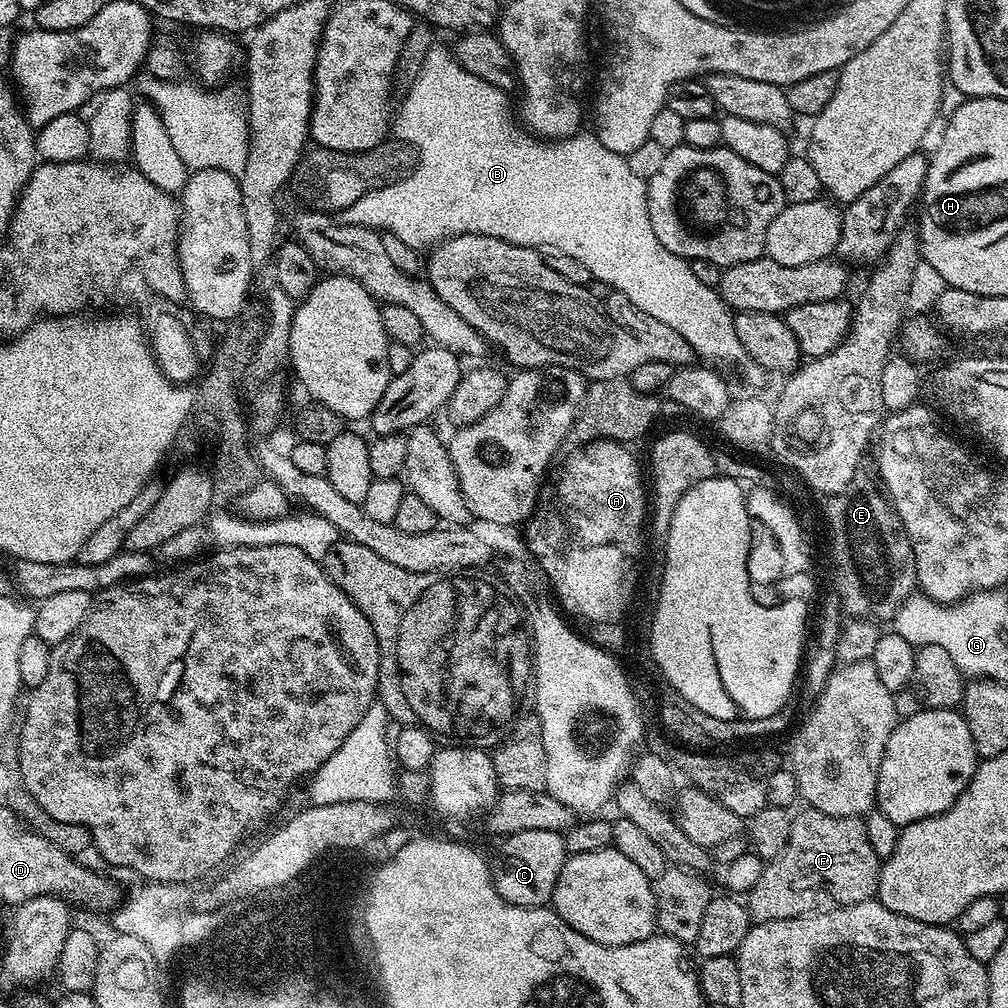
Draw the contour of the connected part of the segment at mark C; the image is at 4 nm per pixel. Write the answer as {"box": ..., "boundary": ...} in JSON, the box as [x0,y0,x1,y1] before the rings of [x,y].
{"box":[490,830,566,908],"boundary":[[[522,830],[499,841],[500,853],[490,864],[492,885],[506,902],[523,908],[542,908],[552,903],[554,886],[566,859],[564,837],[550,830]]]}

